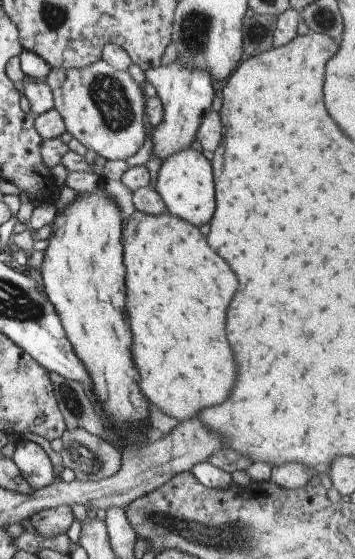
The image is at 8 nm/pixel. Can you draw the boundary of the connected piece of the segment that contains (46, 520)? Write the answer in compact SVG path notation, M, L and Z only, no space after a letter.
M67 505L37 511L29 519L36 533L42 537L65 534L67 528L71 526L71 522L75 520L71 513L71 506Z

